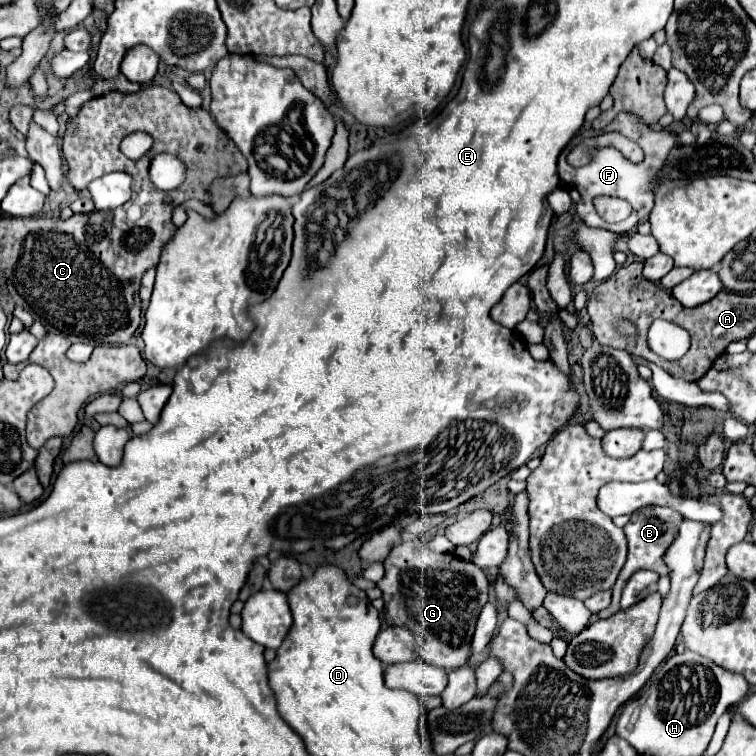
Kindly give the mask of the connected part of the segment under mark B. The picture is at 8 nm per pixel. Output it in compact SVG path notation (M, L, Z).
M662 506L640 508L638 512L632 514L630 522L624 526L624 534L628 538L628 560L616 580L616 586L612 588L612 600L620 602L620 592L626 584L626 580L640 568L652 568L658 574L668 574L668 568L662 562L662 554L666 552L670 542L676 538L680 522L682 522L682 516L678 512L674 512L672 508L662 508Z

